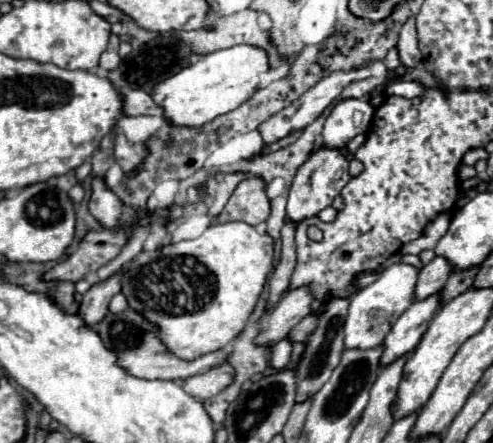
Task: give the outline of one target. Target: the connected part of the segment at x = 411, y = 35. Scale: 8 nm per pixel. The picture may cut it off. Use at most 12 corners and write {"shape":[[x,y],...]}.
{"shape":[[413,21],[403,25],[397,51],[401,65],[413,69],[423,61]]}

